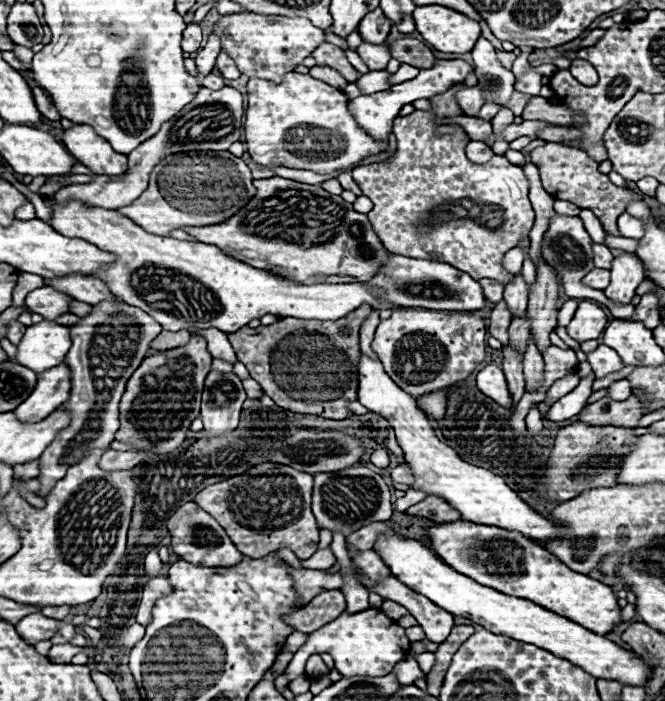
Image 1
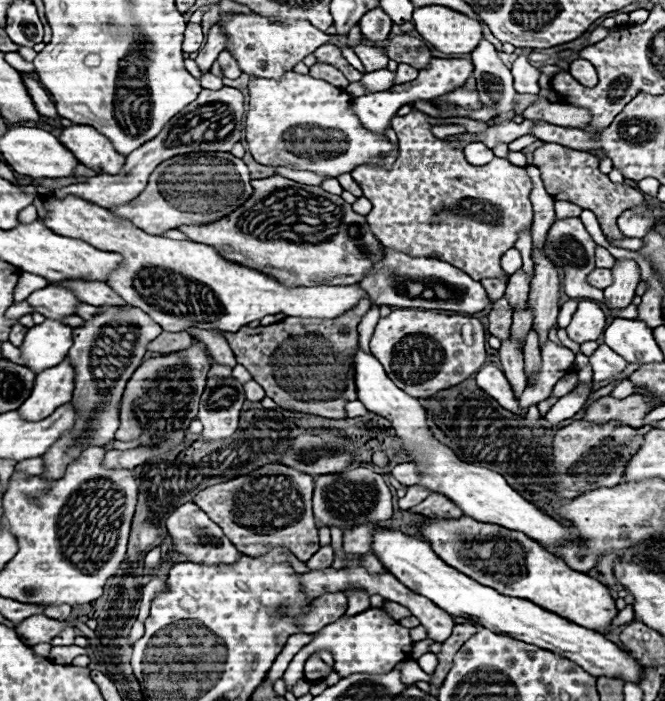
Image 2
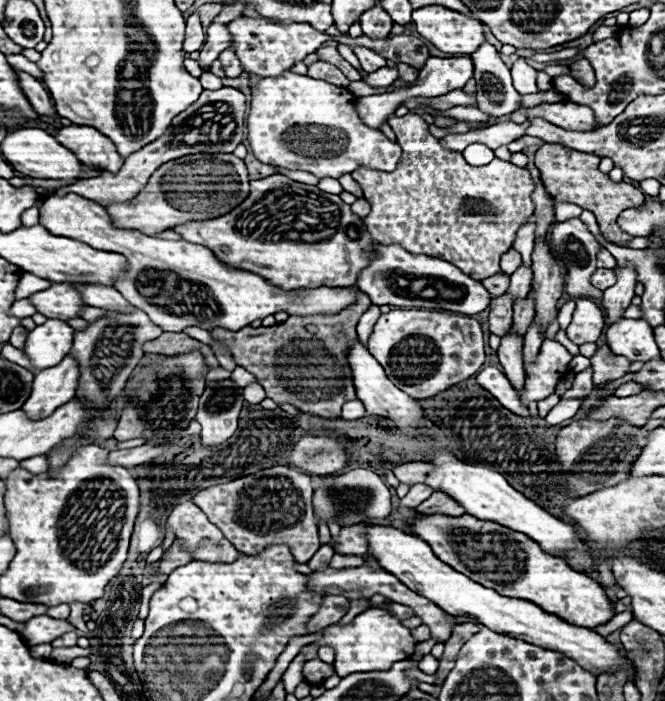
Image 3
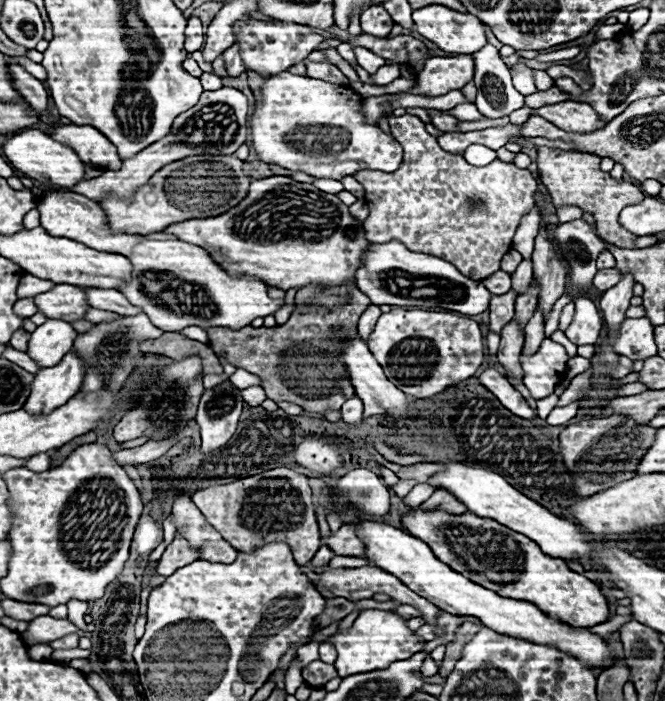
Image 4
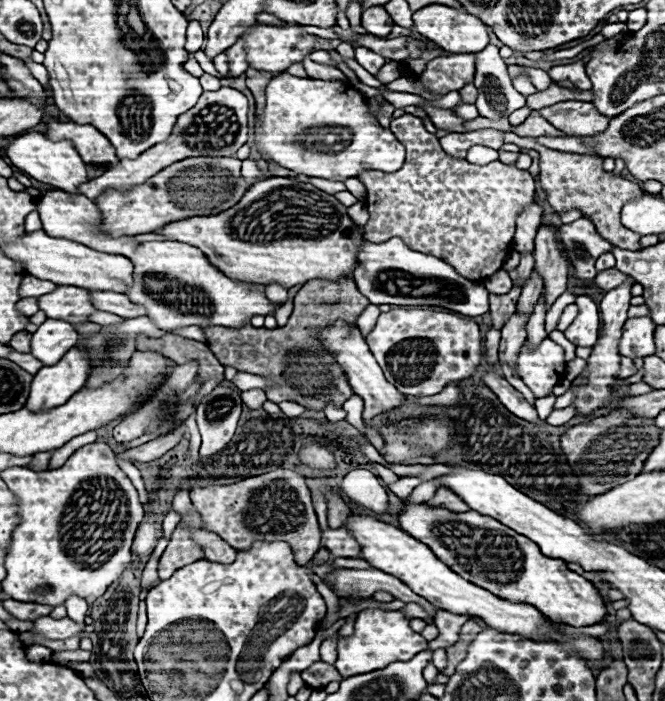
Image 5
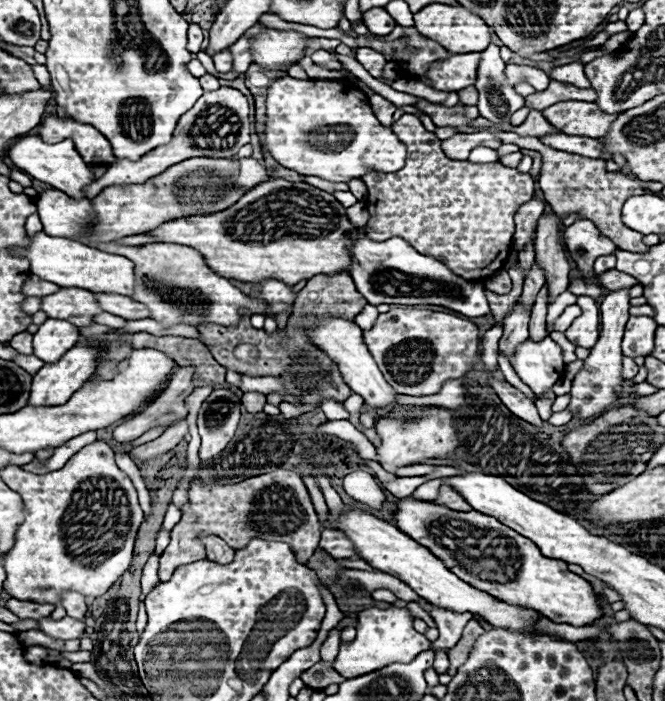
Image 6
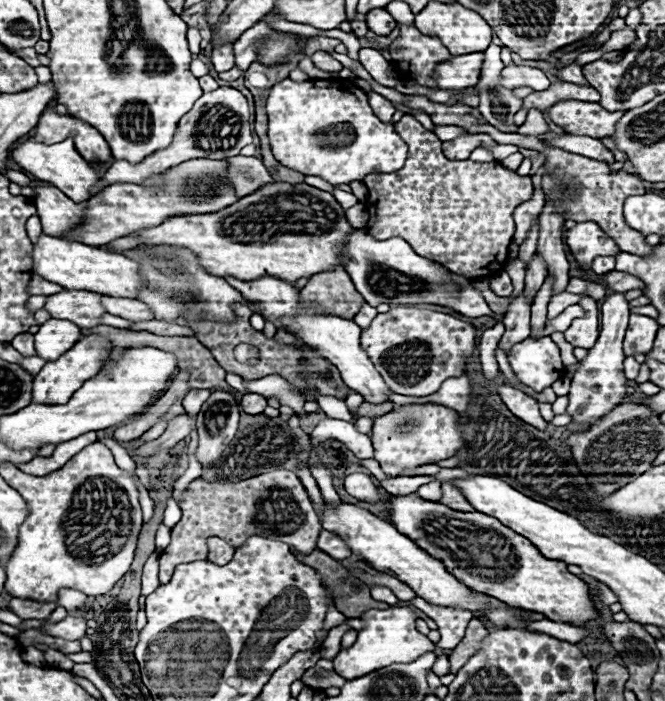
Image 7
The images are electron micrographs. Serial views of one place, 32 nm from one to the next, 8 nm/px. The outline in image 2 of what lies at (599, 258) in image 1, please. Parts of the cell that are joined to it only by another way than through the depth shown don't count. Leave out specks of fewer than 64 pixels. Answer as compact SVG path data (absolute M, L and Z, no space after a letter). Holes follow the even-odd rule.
M602 246L596 248L596 266L598 268L610 268L610 266L614 266L614 262L616 262L616 258L606 248L602 248Z

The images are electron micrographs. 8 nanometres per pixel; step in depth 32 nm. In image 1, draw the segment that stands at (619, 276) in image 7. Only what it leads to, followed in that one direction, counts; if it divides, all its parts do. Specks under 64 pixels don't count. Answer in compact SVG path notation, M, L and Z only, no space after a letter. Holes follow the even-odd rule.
M594 268L590 274L586 274L586 278L582 280L586 286L592 286L592 288L600 288L604 290L608 284L610 284L610 270L604 270L604 268Z

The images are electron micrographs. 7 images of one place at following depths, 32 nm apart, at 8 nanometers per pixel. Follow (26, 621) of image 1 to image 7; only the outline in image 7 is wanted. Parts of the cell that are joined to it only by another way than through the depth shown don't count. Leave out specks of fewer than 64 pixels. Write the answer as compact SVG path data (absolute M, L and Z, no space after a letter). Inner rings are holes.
M68 616L64 618L62 622L58 624L48 624L48 620L44 620L42 628L46 628L46 632L54 638L74 638L74 640L80 640L86 636L86 620L84 618L74 618L74 616Z

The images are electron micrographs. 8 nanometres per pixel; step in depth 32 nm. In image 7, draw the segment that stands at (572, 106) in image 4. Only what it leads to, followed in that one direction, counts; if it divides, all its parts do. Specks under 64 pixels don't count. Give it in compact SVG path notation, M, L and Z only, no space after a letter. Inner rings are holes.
M562 100L550 106L548 116L568 134L586 134L592 138L604 138L616 132L616 124L618 118L622 118L622 112L620 110L608 112L594 102Z

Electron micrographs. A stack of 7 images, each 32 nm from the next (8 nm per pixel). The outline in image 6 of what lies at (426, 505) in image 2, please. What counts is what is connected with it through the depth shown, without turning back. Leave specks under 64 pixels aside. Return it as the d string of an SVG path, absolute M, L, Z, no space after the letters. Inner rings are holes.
M446 484L440 486L440 496L438 496L438 500L434 500L434 504L448 506L450 510L456 510L456 512L470 512L472 510L472 506L456 490L452 490L452 486L446 486Z

